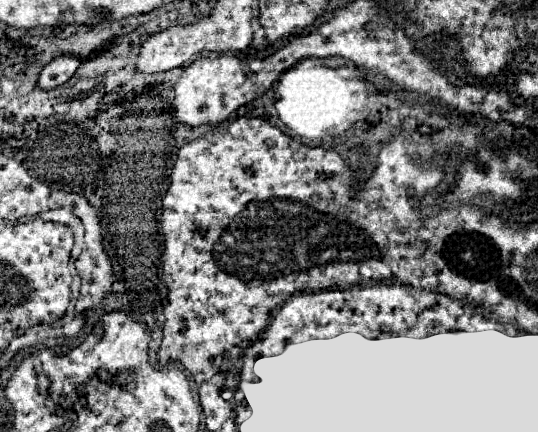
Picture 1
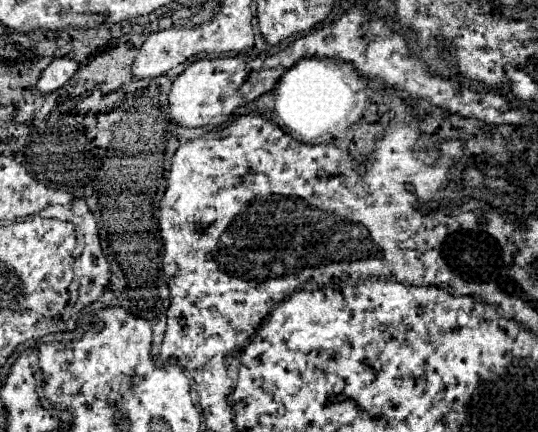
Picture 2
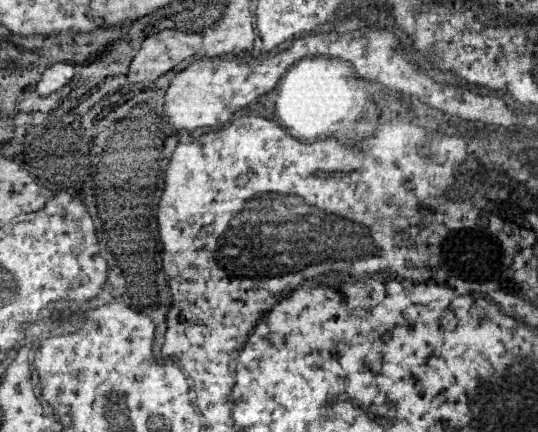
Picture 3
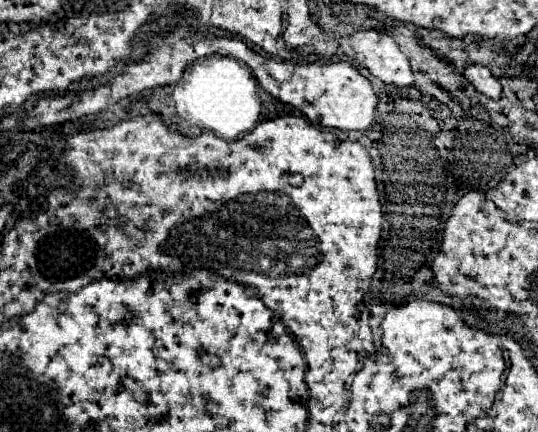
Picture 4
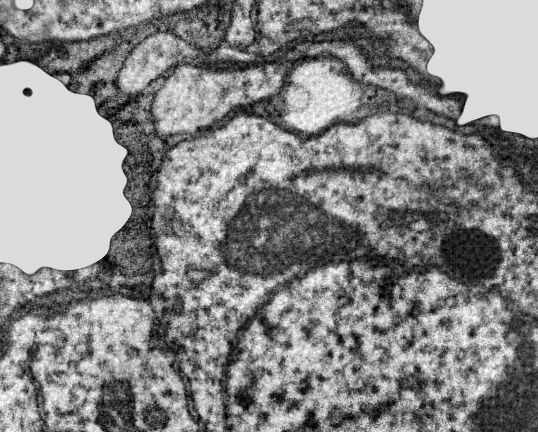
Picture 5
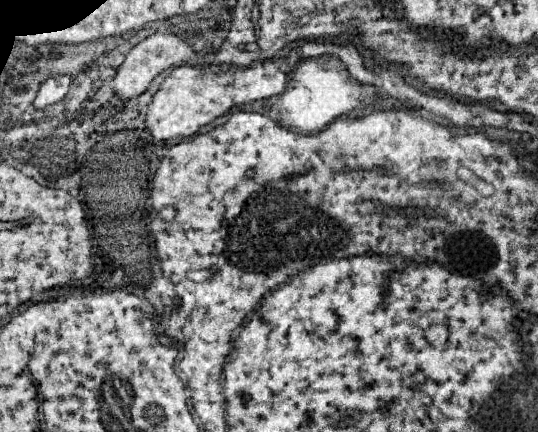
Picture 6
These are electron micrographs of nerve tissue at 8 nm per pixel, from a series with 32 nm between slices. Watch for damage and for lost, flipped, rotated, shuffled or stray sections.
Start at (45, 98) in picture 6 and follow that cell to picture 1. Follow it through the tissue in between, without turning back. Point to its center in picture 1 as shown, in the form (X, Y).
(59, 71)

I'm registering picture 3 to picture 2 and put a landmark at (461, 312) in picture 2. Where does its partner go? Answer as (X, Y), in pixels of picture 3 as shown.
(461, 312)

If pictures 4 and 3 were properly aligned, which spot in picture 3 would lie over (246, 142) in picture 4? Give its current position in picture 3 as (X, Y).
(291, 142)

